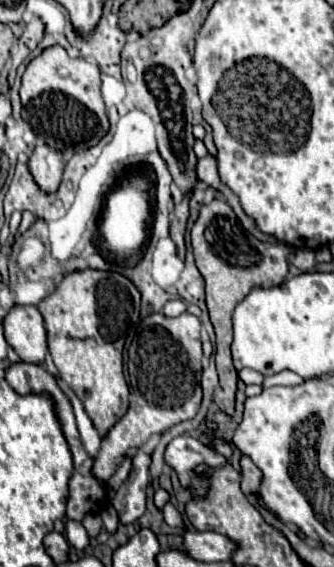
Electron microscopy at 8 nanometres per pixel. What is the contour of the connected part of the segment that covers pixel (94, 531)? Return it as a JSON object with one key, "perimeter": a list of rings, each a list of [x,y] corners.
{"perimeter":[[[98,515],[96,517],[84,517],[82,525],[86,527],[86,531],[88,531],[90,537],[96,537],[102,531],[102,519]]]}

